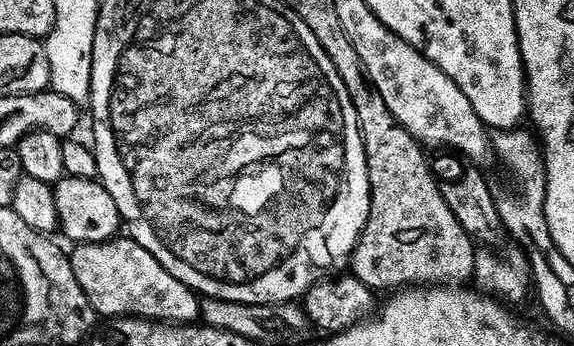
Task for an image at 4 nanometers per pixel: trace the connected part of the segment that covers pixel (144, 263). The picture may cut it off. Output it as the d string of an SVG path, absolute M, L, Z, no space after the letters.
M127 235L111 237L109 241L98 243L76 243L68 253L70 271L74 271L74 279L78 279L78 287L90 299L90 307L101 317L115 319L118 317L143 317L145 321L162 321L165 323L192 323L200 315L200 297L186 283L174 279L146 247L142 247Z

